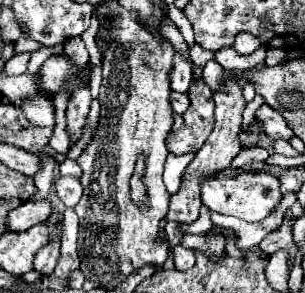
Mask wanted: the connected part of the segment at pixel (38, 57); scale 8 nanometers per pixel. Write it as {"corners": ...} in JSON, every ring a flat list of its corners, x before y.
{"corners":[[64,42,56,45,55,47,50,47,48,49,42,48,31,53,30,60,28,62,27,72,36,73,44,61,51,56,53,53,59,53,63,50]]}

